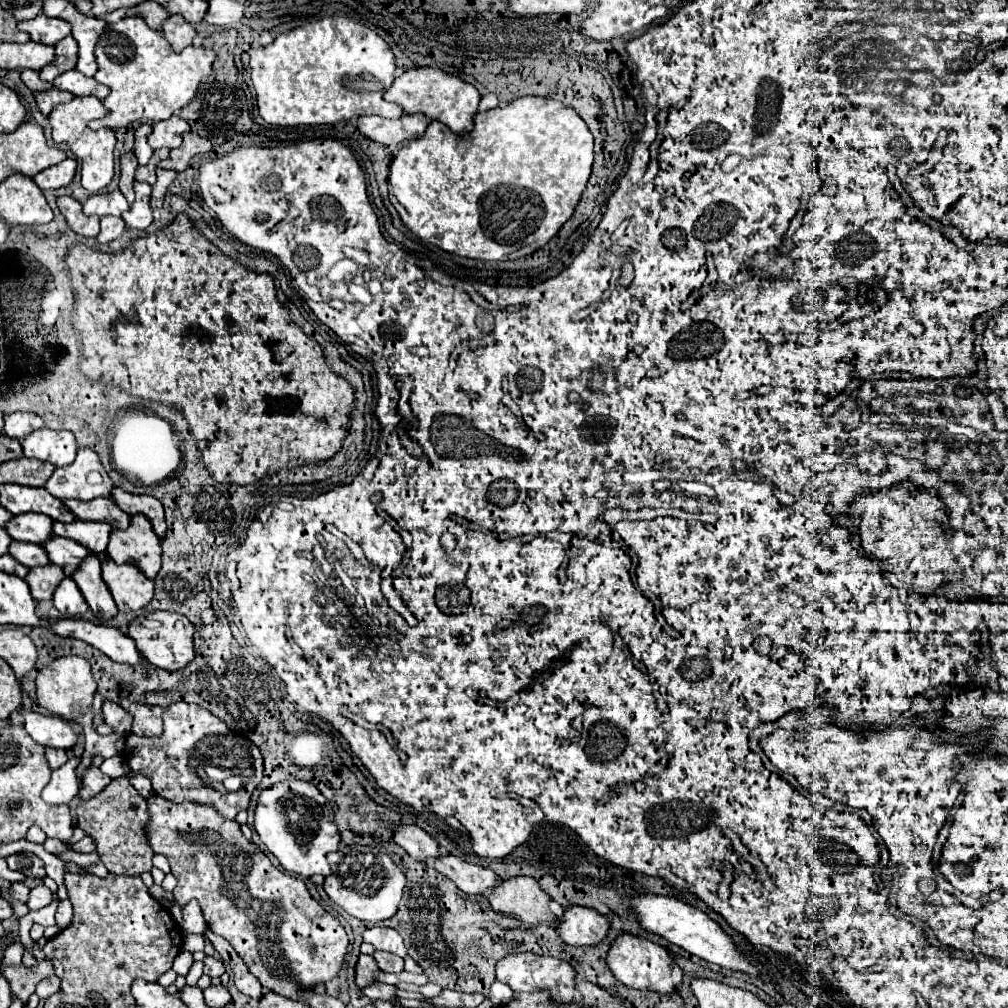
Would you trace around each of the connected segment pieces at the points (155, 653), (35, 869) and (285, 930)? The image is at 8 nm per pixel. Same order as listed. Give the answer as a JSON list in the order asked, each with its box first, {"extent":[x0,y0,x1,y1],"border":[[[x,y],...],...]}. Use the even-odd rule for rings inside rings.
[{"extent":[129,611,195,671],"border":[[[157,611],[157,613],[145,613],[139,615],[131,625],[129,625],[129,637],[135,639],[139,651],[143,653],[143,657],[161,669],[167,671],[177,671],[183,669],[185,665],[189,665],[195,659],[195,647],[193,647],[193,633],[195,627],[193,623],[179,615],[179,613],[167,613],[167,611]]]},{"extent":[7,853,45,879],"border":[[[13,853],[7,857],[7,865],[11,871],[21,871],[35,879],[45,877],[45,865],[35,853]]]},{"extent":[143,795,349,1001],"border":[[[159,795],[147,799],[147,813],[149,821],[143,831],[153,851],[169,859],[171,873],[177,877],[177,887],[173,889],[175,901],[187,905],[191,899],[197,899],[209,929],[233,945],[237,955],[247,963],[249,973],[255,975],[267,991],[299,1001],[303,991],[313,991],[319,983],[327,983],[339,975],[349,945],[345,929],[309,895],[301,879],[273,867],[269,857],[243,837],[237,821],[219,817],[213,807],[195,803],[177,805]]]}]

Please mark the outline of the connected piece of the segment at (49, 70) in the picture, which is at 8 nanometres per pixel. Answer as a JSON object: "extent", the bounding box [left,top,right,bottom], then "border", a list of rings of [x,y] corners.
{"extent":[39,35,79,81],"border":[[[71,35],[61,39],[55,45],[55,59],[47,67],[41,69],[39,77],[43,81],[53,81],[61,73],[65,73],[69,69],[75,69],[75,65],[77,65],[77,51],[79,51],[79,45],[77,45],[75,39],[71,39]]]}

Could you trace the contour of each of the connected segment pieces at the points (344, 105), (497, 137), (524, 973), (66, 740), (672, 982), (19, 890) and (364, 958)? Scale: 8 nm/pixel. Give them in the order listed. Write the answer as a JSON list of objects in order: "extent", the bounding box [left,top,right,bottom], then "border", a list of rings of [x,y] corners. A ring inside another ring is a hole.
[{"extent":[249,15,403,125],"border":[[[335,15],[305,23],[287,33],[281,33],[267,47],[251,49],[249,57],[259,115],[271,125],[331,125],[359,115],[379,115],[385,119],[399,119],[403,115],[403,109],[399,105],[387,103],[383,99],[383,93],[395,79],[395,55],[391,47],[373,29],[359,25],[349,17]]]},{"extent":[389,97,593,261],"border":[[[519,97],[509,105],[501,105],[495,109],[489,109],[485,113],[475,115],[475,127],[469,133],[469,137],[451,137],[451,131],[439,123],[431,121],[427,131],[419,139],[405,141],[391,163],[389,169],[389,189],[391,189],[391,203],[397,209],[403,225],[411,229],[417,237],[421,237],[425,243],[437,245],[439,249],[453,253],[453,255],[463,255],[471,259],[483,259],[483,261],[507,261],[507,259],[519,259],[525,255],[531,255],[535,249],[541,249],[559,229],[561,225],[573,215],[581,193],[585,191],[585,185],[591,175],[591,165],[593,165],[593,135],[589,133],[585,121],[575,113],[575,109],[563,105],[561,101],[547,99],[547,97]],[[531,245],[531,251],[519,251],[523,247]]]},{"extent":[497,953,575,1003],"border":[[[515,953],[507,955],[497,963],[497,979],[509,985],[515,993],[535,993],[549,991],[555,1003],[573,1003],[575,1001],[575,969],[555,957],[541,957],[535,953]]]},{"extent":[19,709,77,749],"border":[[[19,709],[25,717],[23,727],[27,729],[27,733],[43,747],[59,747],[59,749],[71,749],[77,741],[71,725],[55,715],[41,715],[41,713],[33,713],[33,711],[25,711]]]},{"extent":[607,933,683,993],"border":[[[619,933],[617,939],[613,941],[609,953],[607,953],[607,965],[613,971],[613,975],[625,983],[627,987],[633,989],[649,989],[649,991],[657,991],[657,993],[673,993],[675,987],[681,983],[683,979],[683,971],[679,969],[679,965],[671,959],[671,955],[667,953],[667,949],[663,949],[661,945],[633,935],[633,933]]]},{"extent":[9,883,29,903],"border":[[[11,883],[9,895],[11,895],[11,899],[17,899],[17,901],[25,903],[27,901],[27,895],[29,895],[29,887],[25,883]]]},{"extent":[355,955,381,989],"border":[[[359,955],[359,963],[357,963],[357,975],[355,975],[355,981],[359,985],[359,989],[365,989],[369,987],[371,983],[375,983],[377,975],[381,973],[379,965],[375,963],[373,955]]]}]

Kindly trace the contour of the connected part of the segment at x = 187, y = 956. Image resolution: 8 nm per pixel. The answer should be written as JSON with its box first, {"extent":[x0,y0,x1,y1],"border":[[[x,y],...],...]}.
{"extent":[173,949,193,975],"border":[[[183,949],[183,951],[175,957],[175,961],[173,961],[173,969],[175,969],[175,973],[179,973],[179,975],[187,975],[187,971],[189,971],[191,963],[193,963],[191,953]]]}

